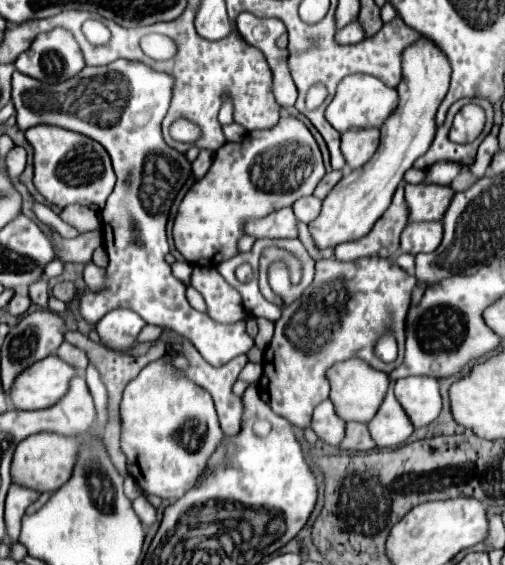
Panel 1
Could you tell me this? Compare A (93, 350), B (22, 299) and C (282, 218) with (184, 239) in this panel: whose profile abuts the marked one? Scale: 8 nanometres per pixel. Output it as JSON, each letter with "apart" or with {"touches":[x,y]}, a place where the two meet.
{"A":"apart","B":"apart","C":{"touches":[263,216]}}

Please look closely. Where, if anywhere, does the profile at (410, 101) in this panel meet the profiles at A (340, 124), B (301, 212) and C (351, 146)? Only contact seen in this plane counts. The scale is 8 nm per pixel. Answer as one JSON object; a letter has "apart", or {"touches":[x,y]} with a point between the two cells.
{"A":{"touches":[395,108]},"B":{"touches":[319,213]},"C":{"touches":[371,156]}}

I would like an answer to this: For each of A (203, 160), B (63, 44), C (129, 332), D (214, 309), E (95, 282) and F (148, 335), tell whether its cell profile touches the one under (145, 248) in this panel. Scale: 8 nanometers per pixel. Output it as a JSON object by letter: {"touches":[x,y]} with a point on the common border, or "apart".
{"A":{"touches":[191,169]},"B":{"touches":[44,81]},"C":{"touches":[127,309]},"D":{"touches":[221,322]},"E":{"touches":[104,284]},"F":{"touches":[155,325]}}

